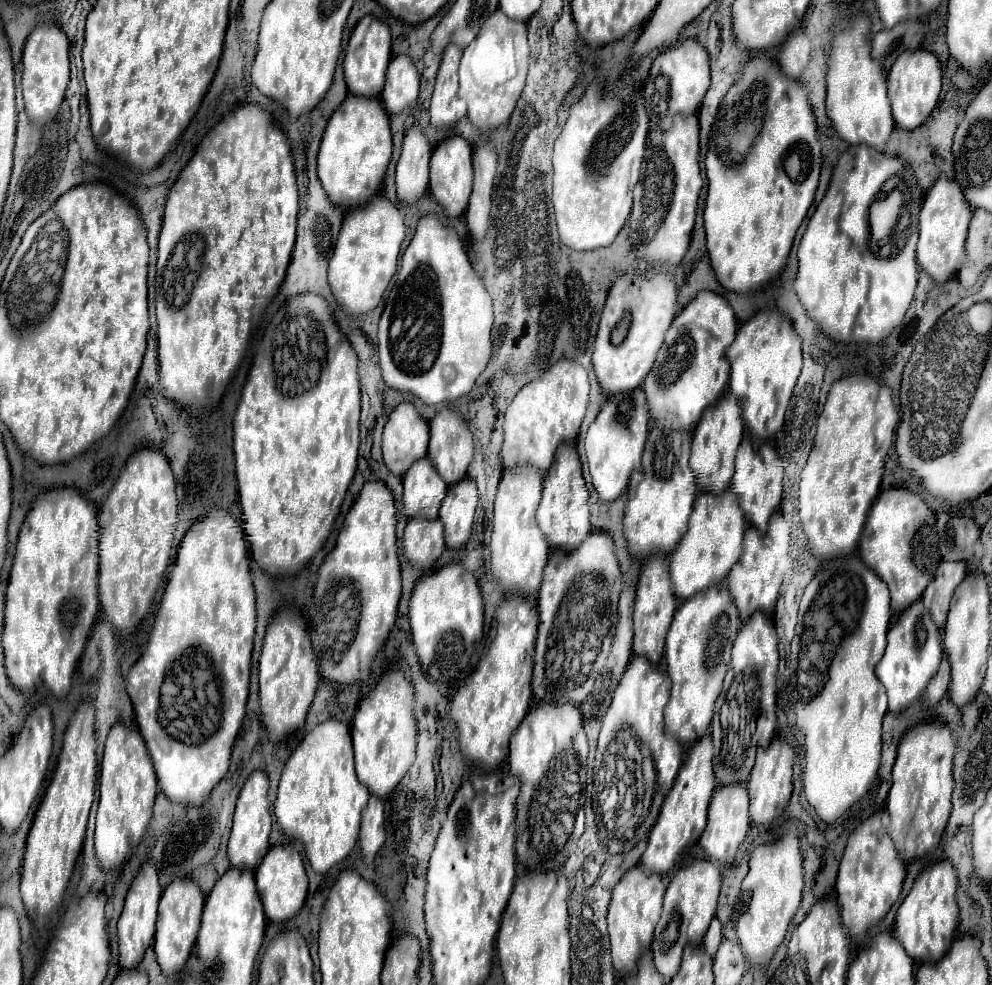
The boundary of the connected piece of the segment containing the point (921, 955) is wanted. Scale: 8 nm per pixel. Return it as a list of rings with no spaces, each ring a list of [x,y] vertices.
[[[940,860],[928,866],[916,878],[910,894],[898,908],[894,924],[894,936],[900,940],[910,958],[920,962],[938,962],[948,952],[948,946],[952,946],[958,922],[956,888],[958,888],[956,870],[948,860]]]

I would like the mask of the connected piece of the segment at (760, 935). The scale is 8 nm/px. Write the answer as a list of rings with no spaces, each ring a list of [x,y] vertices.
[[[792,830],[788,834],[784,834],[772,846],[762,844],[752,850],[750,872],[742,882],[742,892],[746,892],[746,890],[750,892],[750,902],[748,902],[746,912],[742,912],[742,916],[738,916],[738,920],[736,920],[738,942],[740,942],[746,962],[750,966],[762,968],[774,958],[776,948],[782,944],[782,940],[788,932],[790,920],[800,906],[802,888],[804,888],[802,854],[800,854],[798,838]]]

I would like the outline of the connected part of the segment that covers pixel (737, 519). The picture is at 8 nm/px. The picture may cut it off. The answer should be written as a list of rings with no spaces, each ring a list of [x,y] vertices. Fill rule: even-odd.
[[[726,490],[724,494],[700,494],[690,514],[688,532],[670,556],[672,590],[676,598],[688,600],[700,590],[706,590],[708,586],[716,586],[716,582],[722,582],[742,554],[742,538],[746,528],[748,522],[738,506],[736,494],[732,494],[730,490]]]

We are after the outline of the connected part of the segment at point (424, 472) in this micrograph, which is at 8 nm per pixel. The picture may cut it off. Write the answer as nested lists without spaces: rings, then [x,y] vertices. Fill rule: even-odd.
[[[428,458],[418,460],[404,476],[404,514],[408,518],[420,516],[436,520],[446,490],[448,484],[440,478]]]

